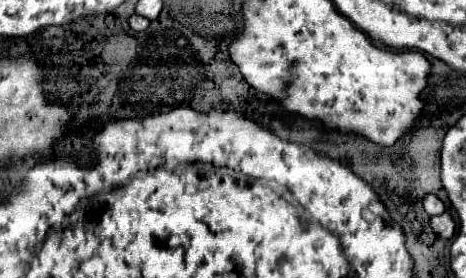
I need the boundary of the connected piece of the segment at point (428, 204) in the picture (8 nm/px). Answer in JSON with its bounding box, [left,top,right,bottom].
[422,193,446,217]

